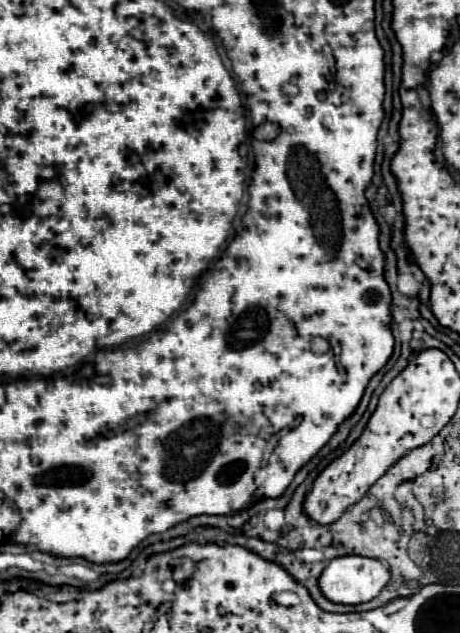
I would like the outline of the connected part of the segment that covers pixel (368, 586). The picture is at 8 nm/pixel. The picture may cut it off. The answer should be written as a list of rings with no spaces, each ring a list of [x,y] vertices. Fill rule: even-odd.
[[[340,556],[330,560],[330,564],[322,570],[318,578],[318,588],[330,602],[362,604],[376,598],[380,590],[388,584],[388,580],[390,580],[390,572],[380,560],[364,558],[364,556]]]

